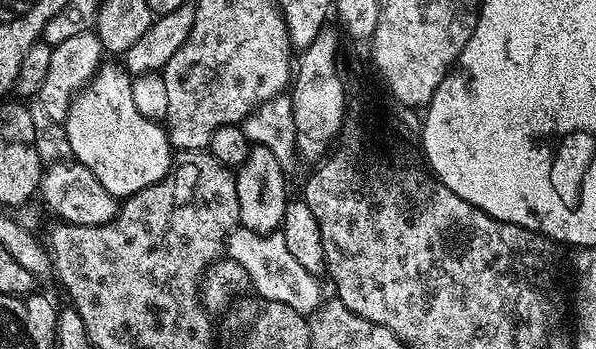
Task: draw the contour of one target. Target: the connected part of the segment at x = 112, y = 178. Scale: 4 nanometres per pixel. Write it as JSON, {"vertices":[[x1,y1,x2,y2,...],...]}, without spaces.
{"vertices":[[104,63,93,79,71,101,71,108,65,113,65,127,72,157,84,164,97,178,97,182,101,182,101,186,109,190,111,196,126,198,167,177,173,167,173,149,164,125,154,124,135,105,135,96,131,93,132,77,118,63,115,64]]}

